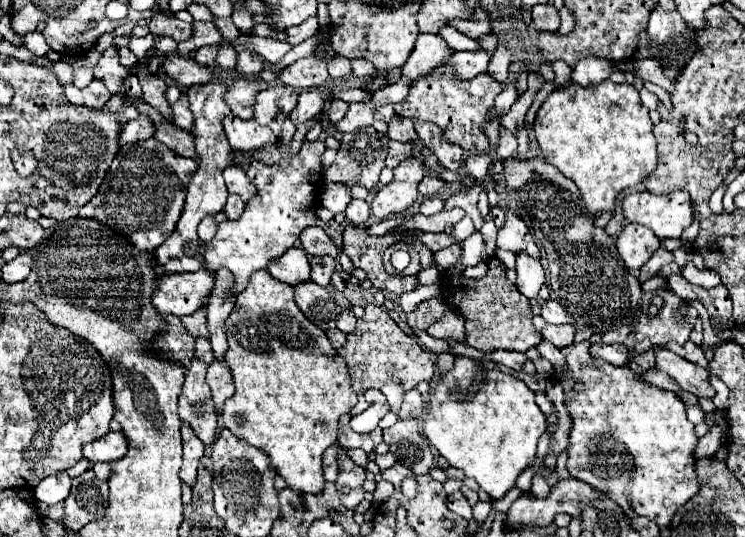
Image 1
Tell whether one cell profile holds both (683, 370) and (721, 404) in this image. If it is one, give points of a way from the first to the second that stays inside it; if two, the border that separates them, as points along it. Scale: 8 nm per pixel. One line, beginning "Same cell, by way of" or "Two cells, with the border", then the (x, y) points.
Two cells, with the border (710, 374), (710, 383), (712, 384), (712, 386), (714, 386), (716, 390), (716, 396), (712, 399)

